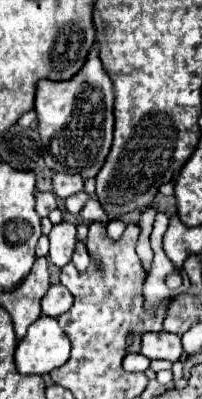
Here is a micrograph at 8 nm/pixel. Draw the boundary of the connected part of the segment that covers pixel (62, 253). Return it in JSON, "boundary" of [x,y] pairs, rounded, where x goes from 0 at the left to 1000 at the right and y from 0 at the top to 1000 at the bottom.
{"boundary":[[[297,556],[238,586],[248,596],[248,657],[287,672],[327,667],[356,652],[356,632],[376,617],[376,561]]]}

